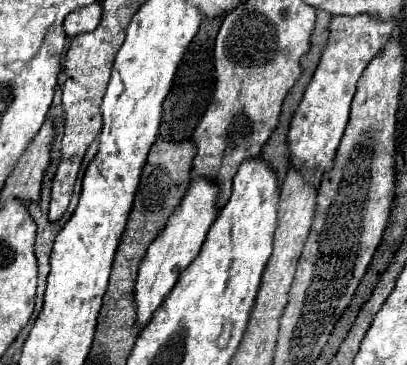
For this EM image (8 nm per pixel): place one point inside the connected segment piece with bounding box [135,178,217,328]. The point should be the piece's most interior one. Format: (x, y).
(175, 248)

